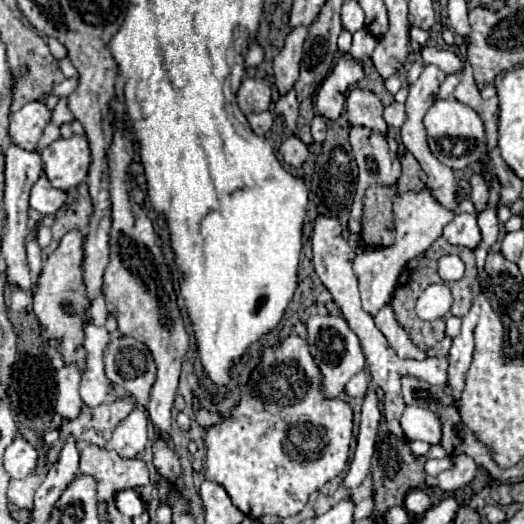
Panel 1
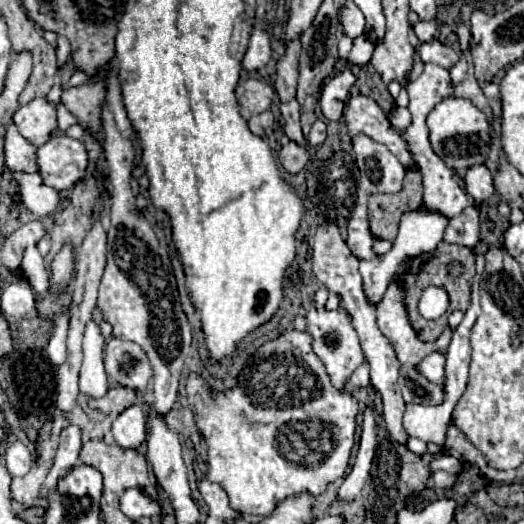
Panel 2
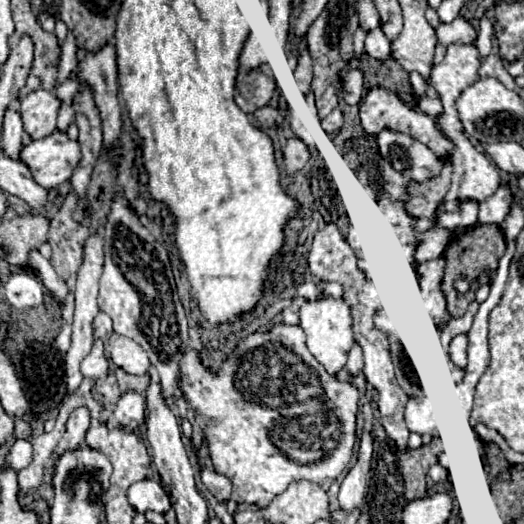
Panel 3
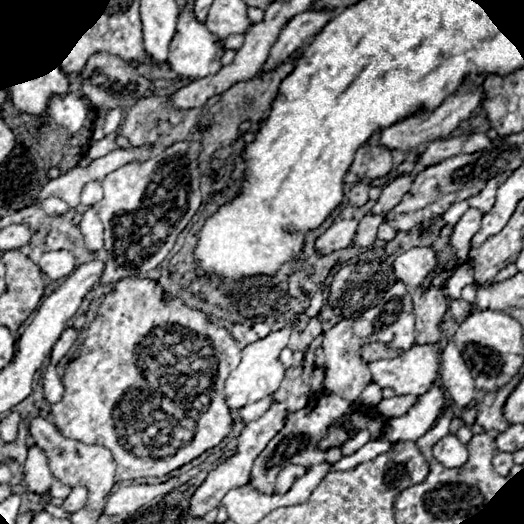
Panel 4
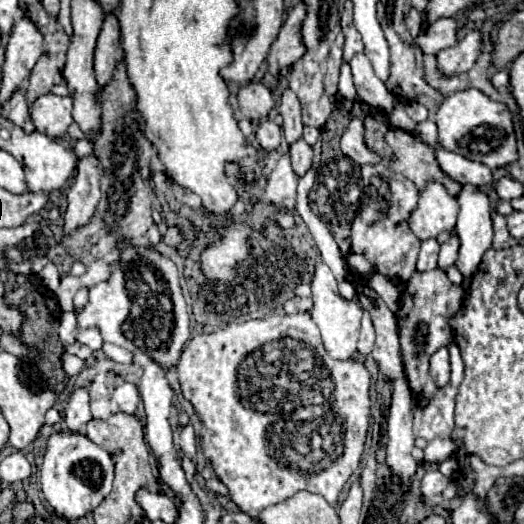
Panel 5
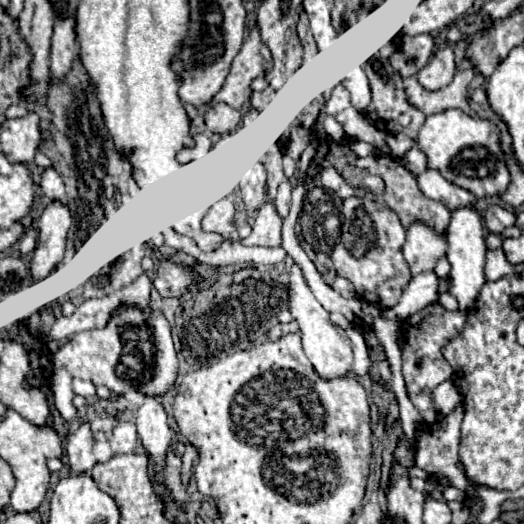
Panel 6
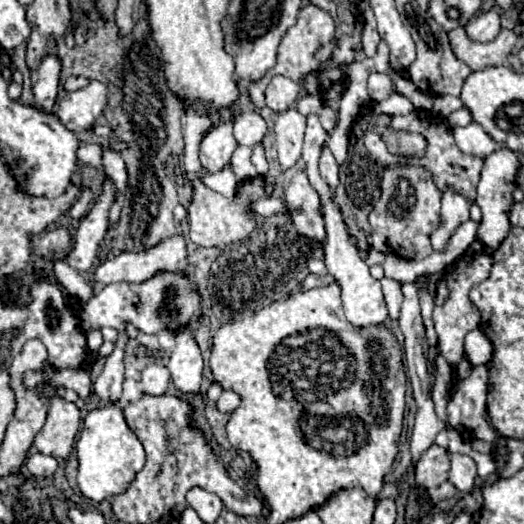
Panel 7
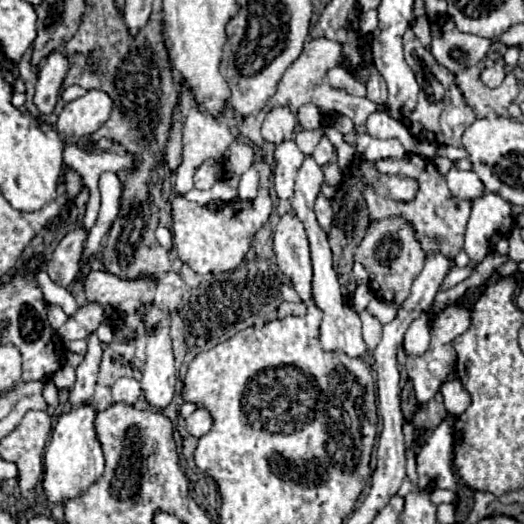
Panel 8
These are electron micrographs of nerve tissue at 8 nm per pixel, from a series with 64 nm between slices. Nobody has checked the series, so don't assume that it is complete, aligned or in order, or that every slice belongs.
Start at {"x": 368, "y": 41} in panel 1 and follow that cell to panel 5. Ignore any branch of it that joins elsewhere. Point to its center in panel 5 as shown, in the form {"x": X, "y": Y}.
{"x": 374, "y": 92}

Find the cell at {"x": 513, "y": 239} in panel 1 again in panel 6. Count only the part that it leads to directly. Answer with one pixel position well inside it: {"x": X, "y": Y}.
{"x": 517, "y": 251}

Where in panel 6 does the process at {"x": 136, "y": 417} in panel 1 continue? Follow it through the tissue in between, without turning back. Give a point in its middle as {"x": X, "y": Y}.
{"x": 125, "y": 439}

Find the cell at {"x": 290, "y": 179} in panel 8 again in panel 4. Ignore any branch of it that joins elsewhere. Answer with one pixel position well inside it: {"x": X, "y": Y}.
{"x": 359, "y": 196}

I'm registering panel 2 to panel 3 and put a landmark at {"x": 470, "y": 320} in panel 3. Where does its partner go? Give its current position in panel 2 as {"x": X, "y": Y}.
{"x": 447, "y": 337}

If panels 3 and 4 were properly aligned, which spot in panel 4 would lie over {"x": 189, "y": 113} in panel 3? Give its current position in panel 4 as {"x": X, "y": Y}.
{"x": 319, "y": 128}

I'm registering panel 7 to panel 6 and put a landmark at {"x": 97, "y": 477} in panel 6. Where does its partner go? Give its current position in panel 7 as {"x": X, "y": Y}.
{"x": 125, "y": 421}

